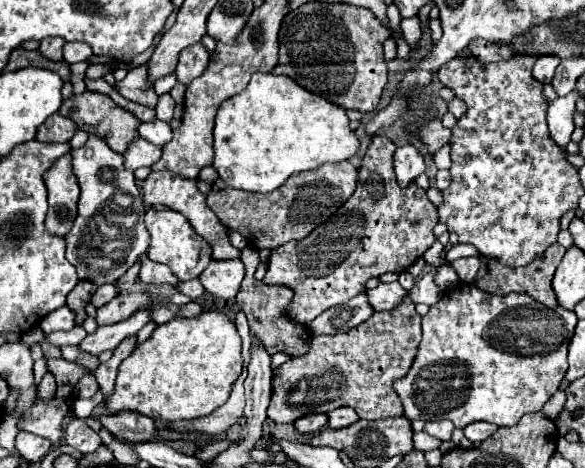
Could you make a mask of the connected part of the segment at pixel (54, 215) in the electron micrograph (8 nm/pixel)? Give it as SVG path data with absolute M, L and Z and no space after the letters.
M60 156L44 174L44 184L48 188L48 216L46 230L58 236L66 236L76 218L76 202L80 196L78 180L72 170L72 156Z

